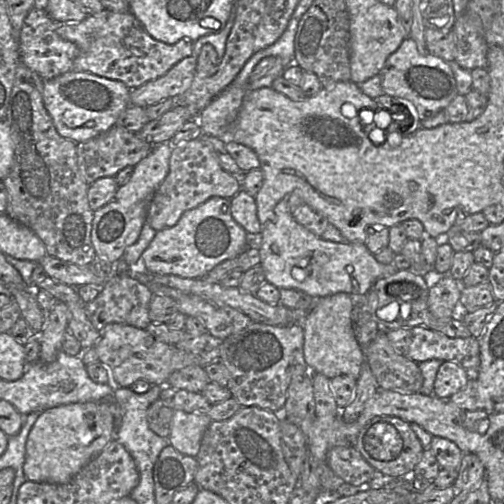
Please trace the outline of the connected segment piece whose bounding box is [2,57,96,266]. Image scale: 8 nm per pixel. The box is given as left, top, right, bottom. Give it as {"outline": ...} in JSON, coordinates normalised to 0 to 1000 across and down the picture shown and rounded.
{"outline":[[[40,119],[14,216],[12,240],[28,282],[28,313],[18,345],[4,357],[14,381],[10,425],[63,456],[87,482],[97,508],[157,528],[177,528],[190,510],[181,478],[187,419],[175,401],[177,367],[161,349],[153,325],[153,286],[123,272],[85,204],[87,159]]]}

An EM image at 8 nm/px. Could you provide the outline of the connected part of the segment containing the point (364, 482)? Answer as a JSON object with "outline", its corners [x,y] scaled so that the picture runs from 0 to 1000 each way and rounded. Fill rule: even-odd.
{"outline":[[[669,885],[649,901],[649,921],[683,958],[706,966],[742,962],[750,937],[702,885]]]}

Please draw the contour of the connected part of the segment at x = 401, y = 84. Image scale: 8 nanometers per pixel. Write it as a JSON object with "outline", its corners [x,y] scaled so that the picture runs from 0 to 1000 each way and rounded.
{"outline":[[[813,69],[764,123],[756,141],[758,177],[776,192],[810,198],[825,216],[835,240],[857,234],[909,187],[893,125],[855,105],[835,107]]]}

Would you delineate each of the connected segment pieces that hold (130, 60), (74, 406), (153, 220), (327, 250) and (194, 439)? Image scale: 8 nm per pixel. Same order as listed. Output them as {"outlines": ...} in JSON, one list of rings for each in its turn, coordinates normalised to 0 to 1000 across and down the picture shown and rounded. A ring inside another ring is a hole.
{"outlines":[[[[206,22],[175,30],[155,46],[115,46],[113,65],[129,79],[145,83],[157,97],[147,119],[145,139],[244,163],[258,179],[329,147],[345,129],[383,105],[383,83],[359,77],[347,87],[331,87],[298,71],[260,22],[248,26]]],[[[218,794],[143,800],[89,813],[67,839],[52,879],[54,954],[129,960],[228,869]]],[[[399,276],[361,282],[343,290],[335,341],[296,407],[290,442],[310,458],[337,452],[369,419],[423,391],[460,395],[478,377],[484,375],[476,355],[437,329],[425,304]]],[[[567,387],[544,413],[540,435],[516,466],[494,466],[492,490],[512,490],[526,554],[554,573],[587,573],[633,593],[667,581],[720,589],[742,562],[790,536],[780,522],[756,524],[724,482],[665,482],[627,468],[583,435]]],[[[361,813],[343,817],[335,881],[357,899],[389,907],[407,855],[421,831],[411,821],[373,819]]]]}

